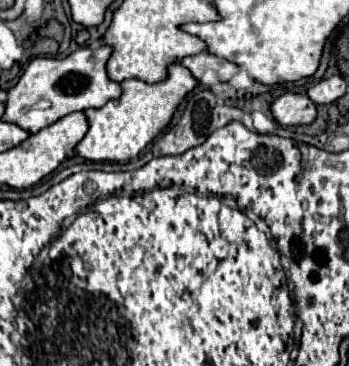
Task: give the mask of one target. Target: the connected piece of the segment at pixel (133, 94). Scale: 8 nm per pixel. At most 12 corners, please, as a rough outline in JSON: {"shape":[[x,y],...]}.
{"shape":[[172,64],[162,82],[122,80],[122,96],[88,108],[76,154],[136,158],[196,86]]}

